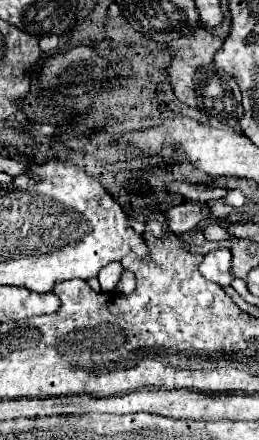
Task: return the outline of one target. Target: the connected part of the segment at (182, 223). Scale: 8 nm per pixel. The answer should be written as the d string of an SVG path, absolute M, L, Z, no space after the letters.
M182 203L178 207L170 207L168 211L164 211L164 231L172 231L176 235L192 231L200 219L210 217L208 207L206 205L198 205L198 203Z

